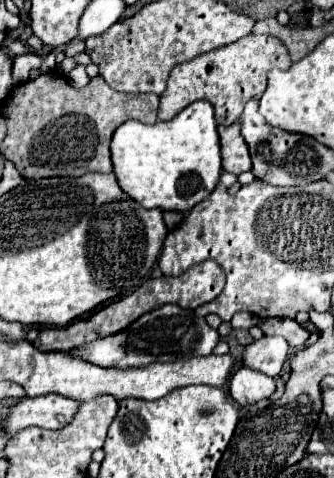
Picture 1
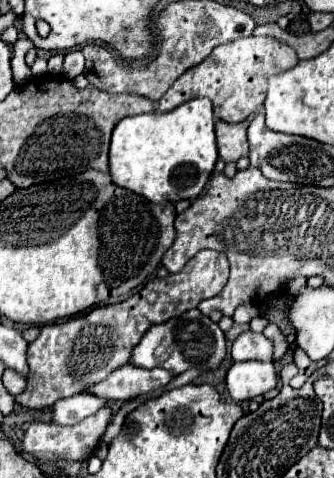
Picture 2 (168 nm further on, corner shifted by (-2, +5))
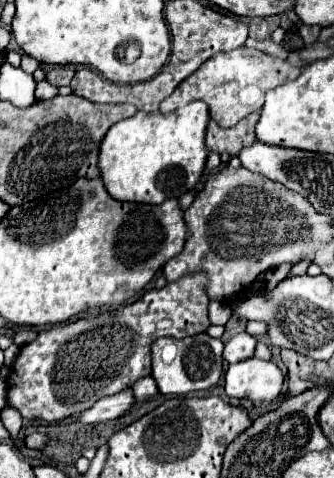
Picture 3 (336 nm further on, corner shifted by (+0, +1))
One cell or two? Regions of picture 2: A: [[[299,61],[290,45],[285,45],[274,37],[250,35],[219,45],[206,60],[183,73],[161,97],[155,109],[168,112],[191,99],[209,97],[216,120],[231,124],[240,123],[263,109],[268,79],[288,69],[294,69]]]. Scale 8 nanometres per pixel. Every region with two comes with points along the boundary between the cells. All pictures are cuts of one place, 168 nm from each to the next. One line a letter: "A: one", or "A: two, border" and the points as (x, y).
A: one

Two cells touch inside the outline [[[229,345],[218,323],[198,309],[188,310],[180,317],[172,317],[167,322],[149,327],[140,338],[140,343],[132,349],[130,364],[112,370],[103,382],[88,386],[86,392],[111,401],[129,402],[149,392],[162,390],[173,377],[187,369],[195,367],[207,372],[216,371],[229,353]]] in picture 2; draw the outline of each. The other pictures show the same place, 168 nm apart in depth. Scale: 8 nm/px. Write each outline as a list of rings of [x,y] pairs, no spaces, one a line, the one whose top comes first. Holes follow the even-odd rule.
[[[193,309],[180,317],[172,317],[167,322],[149,327],[140,338],[140,343],[132,349],[130,364],[149,370],[163,368],[174,376],[181,375],[193,367],[205,369],[207,372],[216,371],[229,353],[229,345],[225,332],[219,328],[218,323],[198,309]]]
[[[127,364],[112,370],[103,382],[88,386],[86,392],[111,401],[129,402],[149,392],[162,390],[173,377],[174,374],[163,368],[149,370]]]

